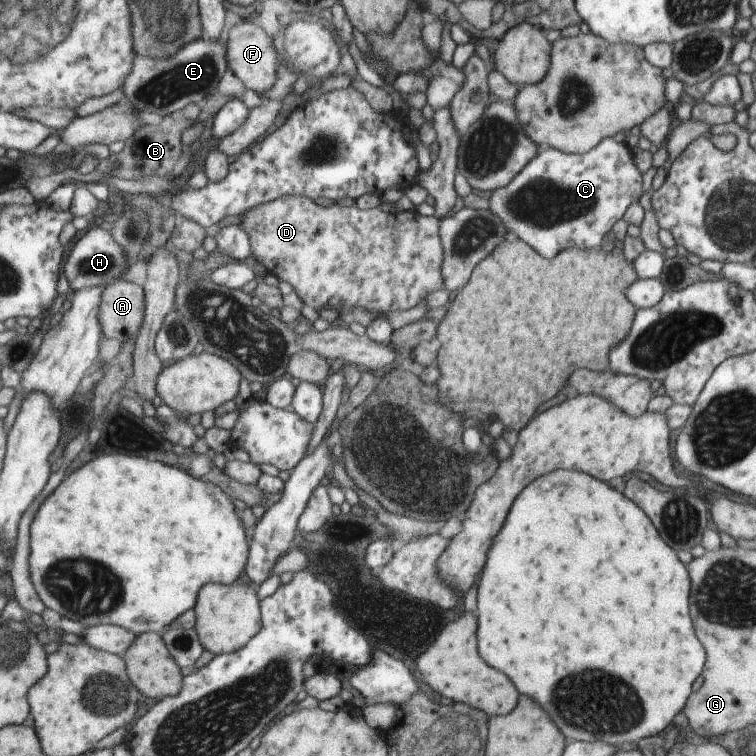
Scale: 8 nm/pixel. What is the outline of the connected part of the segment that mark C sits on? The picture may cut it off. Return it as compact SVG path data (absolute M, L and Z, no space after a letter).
M612 137L600 140L594 148L584 154L566 154L565 152L556 150L556 148L542 147L539 148L536 156L506 186L496 188L496 190L492 191L489 198L489 209L494 216L498 216L502 220L502 224L506 226L507 231L514 232L516 236L519 236L520 240L526 241L526 244L530 244L538 254L542 254L542 256L546 256L550 260L558 252L562 252L566 248L599 248L607 246L608 239L611 237L612 226L624 216L626 210L628 210L633 202L640 200L643 184L642 175L636 163L634 163L632 149L625 142L616 142Z

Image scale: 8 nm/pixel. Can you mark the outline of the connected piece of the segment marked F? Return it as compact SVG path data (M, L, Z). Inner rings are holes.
M242 20L233 26L225 38L227 47L227 66L245 84L246 89L254 90L259 95L268 92L276 82L278 60L274 43L264 30L249 20Z

